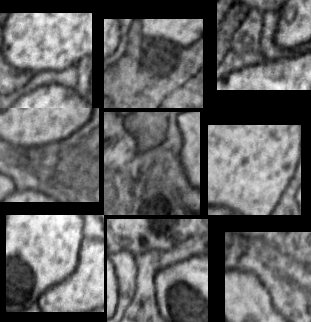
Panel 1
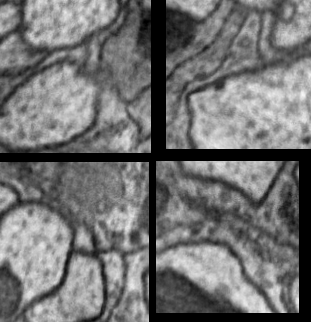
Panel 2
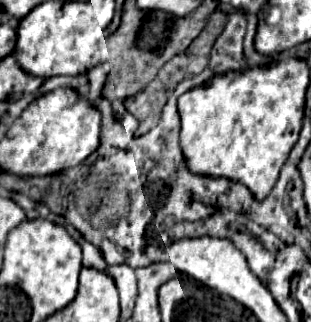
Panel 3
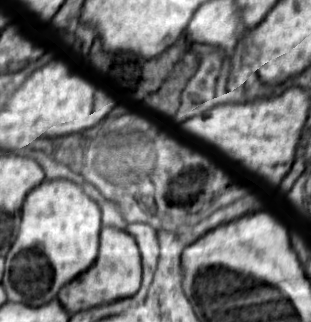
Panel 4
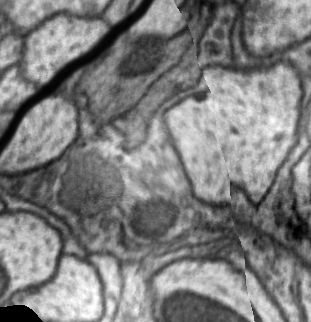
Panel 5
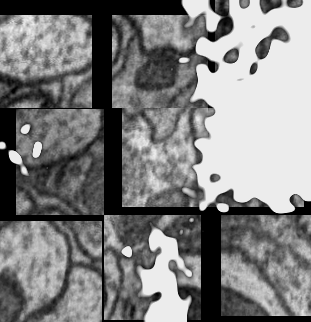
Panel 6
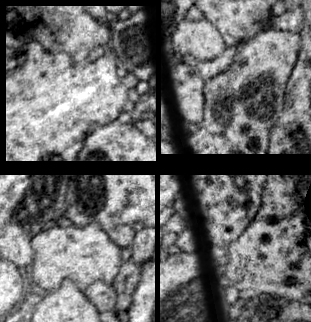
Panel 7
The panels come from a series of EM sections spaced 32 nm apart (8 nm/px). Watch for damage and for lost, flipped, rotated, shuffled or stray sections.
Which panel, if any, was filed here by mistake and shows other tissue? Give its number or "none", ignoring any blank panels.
7

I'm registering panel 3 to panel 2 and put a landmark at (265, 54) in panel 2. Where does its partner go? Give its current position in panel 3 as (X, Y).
(252, 55)

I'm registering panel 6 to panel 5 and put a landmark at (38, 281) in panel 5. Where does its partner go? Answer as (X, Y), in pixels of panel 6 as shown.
(51, 298)

